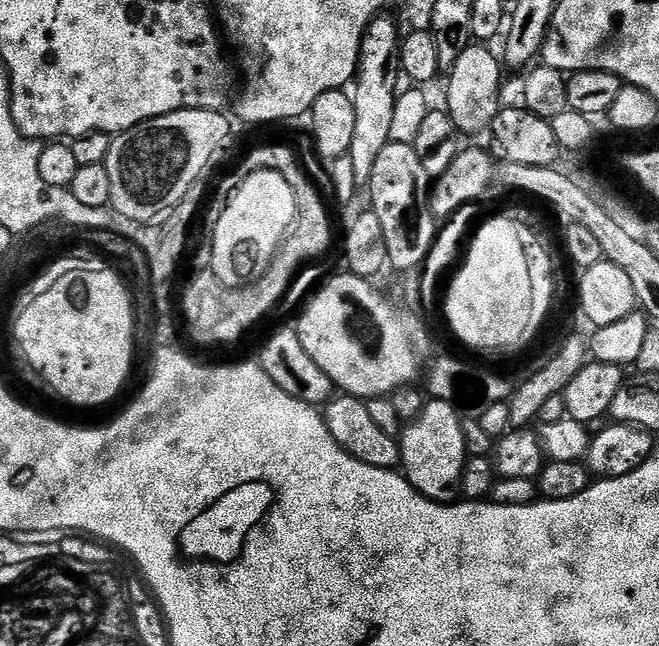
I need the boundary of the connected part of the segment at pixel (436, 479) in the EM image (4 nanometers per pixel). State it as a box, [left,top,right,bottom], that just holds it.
[398,399,469,504]

